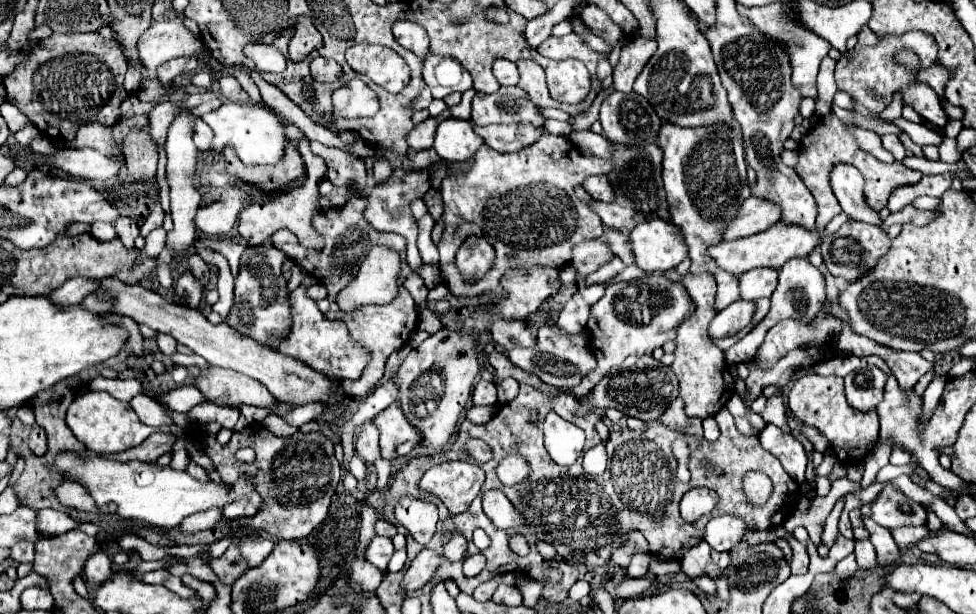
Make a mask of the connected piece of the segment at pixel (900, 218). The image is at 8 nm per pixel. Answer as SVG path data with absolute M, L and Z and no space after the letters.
M909 205L909 207L905 207L901 213L895 213L895 215L889 215L885 221L883 221L883 225L881 225L881 229L883 231L887 231L891 225L907 225L907 223L911 223L911 225L917 225L917 227L923 227L923 225L927 225L927 223L931 223L933 219L937 219L939 217L939 213L937 211L925 211L925 209L917 209L917 207L913 207L913 205Z

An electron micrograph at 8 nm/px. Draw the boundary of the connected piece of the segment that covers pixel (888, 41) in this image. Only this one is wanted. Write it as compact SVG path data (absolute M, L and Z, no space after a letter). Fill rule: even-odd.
M869 27L861 29L857 39L859 39L857 45L853 49L849 49L847 53L843 53L841 59L837 61L837 67L835 67L837 87L841 91L851 93L851 97L857 103L861 103L863 107L867 107L869 111L883 111L887 105L891 105L893 95L901 93L903 103L911 105L923 119L931 121L937 127L945 127L947 115L945 115L945 111L939 103L937 93L929 85L917 81L917 75L919 75L921 69L927 69L927 67L937 63L939 45L937 45L935 39L929 33L923 33L923 31L909 31L909 33L903 33L903 35L879 37ZM903 49L915 51L915 55L919 57L919 67L909 69L909 65L903 65L895 59L895 53L899 53ZM871 93L875 93L875 95L871 95Z

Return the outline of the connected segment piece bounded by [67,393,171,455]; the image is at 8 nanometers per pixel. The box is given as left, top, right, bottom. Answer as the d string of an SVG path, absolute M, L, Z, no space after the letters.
M83 393L83 395L75 397L75 401L67 409L67 425L73 431L73 435L85 445L87 451L103 453L103 455L121 453L125 449L137 447L153 431L169 431L171 429L171 427L153 429L153 427L143 425L129 403L117 401L109 393Z

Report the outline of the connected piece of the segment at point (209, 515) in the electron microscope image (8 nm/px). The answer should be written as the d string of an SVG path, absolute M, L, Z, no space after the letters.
M211 507L207 511L193 513L193 515L185 517L185 521L181 521L179 533L197 533L197 531L213 529L221 521L221 517L223 517L223 513L219 507Z

